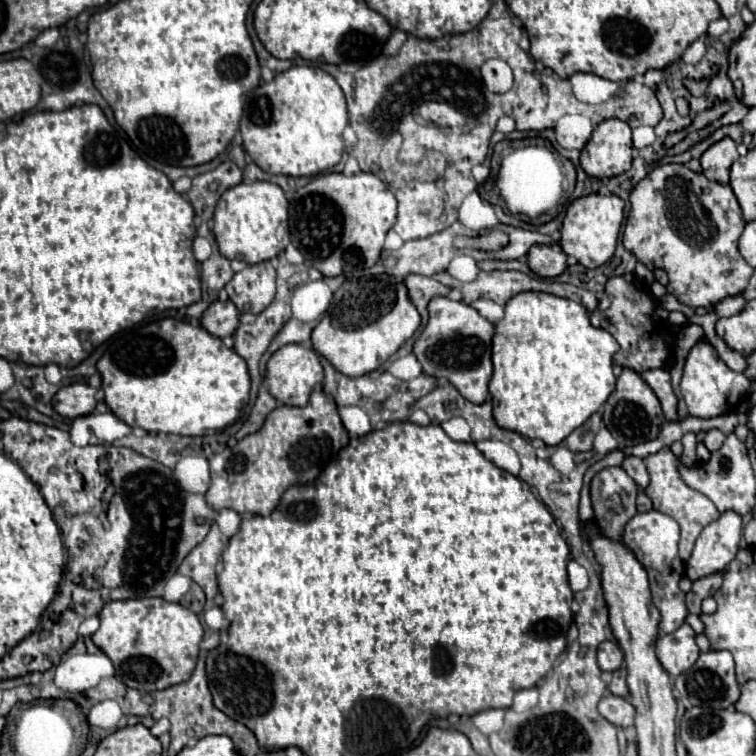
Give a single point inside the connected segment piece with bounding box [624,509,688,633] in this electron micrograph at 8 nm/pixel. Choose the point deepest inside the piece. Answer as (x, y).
(653, 537)

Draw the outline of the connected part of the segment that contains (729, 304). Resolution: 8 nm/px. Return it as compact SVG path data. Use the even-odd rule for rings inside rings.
M742 295L724 297L722 301L718 301L718 303L714 305L714 313L716 313L718 317L732 317L732 315L740 313L740 311L744 309L744 305L746 305L746 301L744 301Z

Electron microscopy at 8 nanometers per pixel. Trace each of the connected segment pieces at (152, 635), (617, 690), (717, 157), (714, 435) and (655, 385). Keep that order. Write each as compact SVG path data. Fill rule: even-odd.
M144 597L110 601L102 607L98 617L100 627L92 635L92 641L110 657L116 677L124 685L138 691L158 691L184 683L188 675L192 675L204 629L190 609L180 603L164 601L162 597Z
M618 669L618 671L614 671L614 673L612 673L612 681L610 681L608 689L610 689L614 695L620 695L620 697L626 697L626 695L628 695L626 669Z
M724 137L722 141L714 143L708 151L704 151L704 155L700 157L702 163L702 173L710 179L710 181L718 181L718 183L728 183L728 175L730 175L730 165L738 159L738 151L736 151L736 143L730 137Z
M710 429L710 431L706 433L704 445L706 445L706 449L708 449L708 451L716 451L716 449L720 449L720 447L722 447L724 439L726 439L726 435L724 435L722 431L718 431L718 429Z
M650 369L642 373L642 379L650 385L650 389L656 393L656 397L662 403L662 411L666 421L676 421L676 395L670 385L670 373L666 369Z

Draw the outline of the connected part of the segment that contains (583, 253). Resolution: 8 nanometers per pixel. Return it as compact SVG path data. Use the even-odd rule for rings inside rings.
M586 195L572 201L572 205L566 211L564 223L562 223L562 239L560 247L566 255L572 255L578 259L580 265L594 269L604 265L616 249L618 233L624 221L624 201L616 195Z

